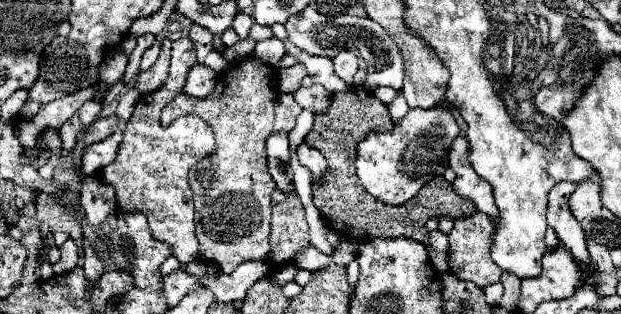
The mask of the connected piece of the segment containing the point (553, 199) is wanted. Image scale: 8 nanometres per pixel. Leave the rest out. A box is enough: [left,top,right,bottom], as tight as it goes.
[547,182,591,272]

